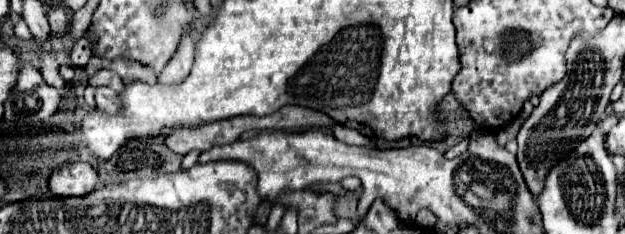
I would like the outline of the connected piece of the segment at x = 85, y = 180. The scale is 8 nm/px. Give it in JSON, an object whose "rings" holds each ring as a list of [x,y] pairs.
{"rings":[[[65,162],[49,178],[49,188],[55,196],[85,196],[97,186],[97,172],[87,162]]]}

